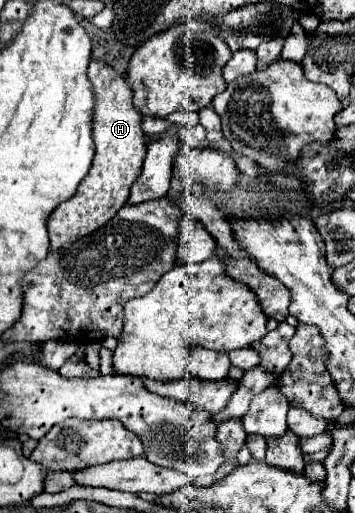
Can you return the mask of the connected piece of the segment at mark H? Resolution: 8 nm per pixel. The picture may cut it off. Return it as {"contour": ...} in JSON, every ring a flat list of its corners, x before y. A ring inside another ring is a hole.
{"contour":[[91,59,89,79,97,95,93,123,93,141,97,151,91,171,81,181,77,193,71,199,63,201,47,219,51,249,69,247,69,243,77,241,79,237,103,227,119,211,119,207,127,203,129,189,139,177,147,153,147,141,141,129,143,115,133,107,133,91,127,85,127,79,101,59]]}

